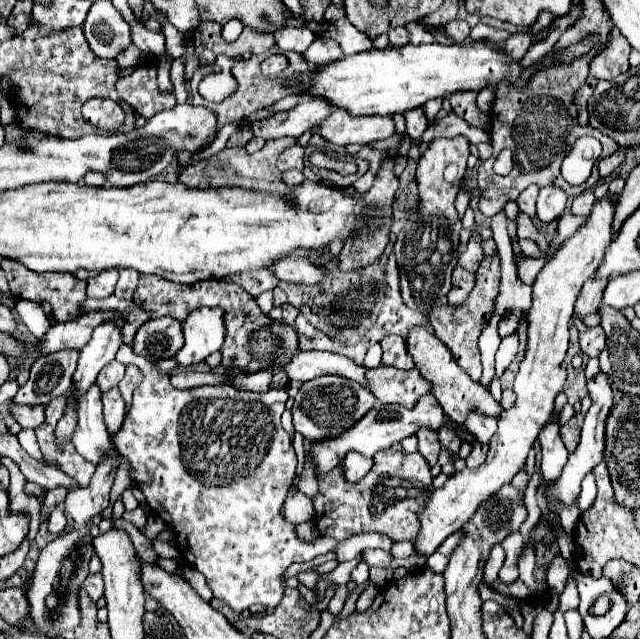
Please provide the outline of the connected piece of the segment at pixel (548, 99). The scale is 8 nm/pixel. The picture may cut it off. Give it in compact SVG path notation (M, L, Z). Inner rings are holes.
M580 57L578 61L574 61L574 65L550 65L550 69L542 69L542 73L538 73L538 77L534 77L534 81L526 85L526 89L510 89L510 85L498 85L494 107L490 111L490 123L492 123L490 137L492 137L494 155L500 153L502 149L514 151L514 169L508 177L500 177L492 171L492 159L480 163L478 167L478 189L480 189L478 207L482 215L486 217L496 215L498 211L504 209L506 201L514 201L530 183L536 183L540 187L556 185L568 197L576 197L582 191L592 189L598 183L600 179L598 173L592 173L590 179L580 187L572 187L560 175L560 165L566 155L564 147L570 145L580 135L594 135L596 139L600 139L602 157L608 157L618 149L618 145L610 137L600 135L590 125L584 125L584 127L578 125L578 121L572 119L570 115L570 109L574 107L572 105L574 91L580 87L580 83L586 81L590 61L592 57Z

